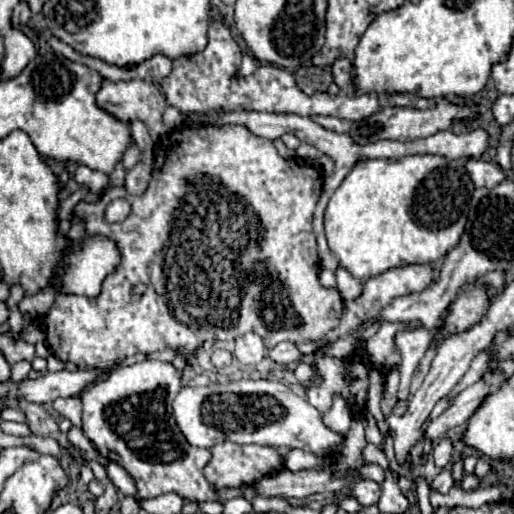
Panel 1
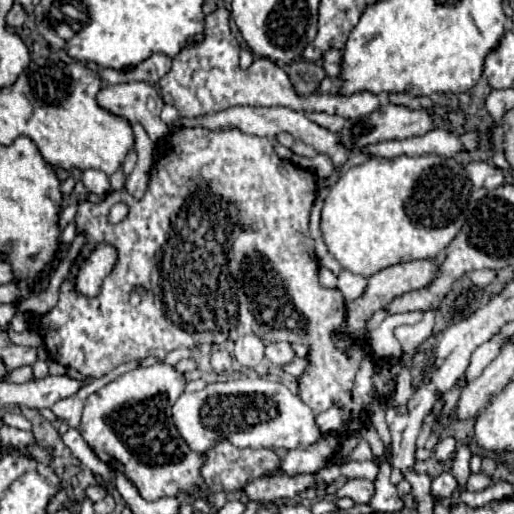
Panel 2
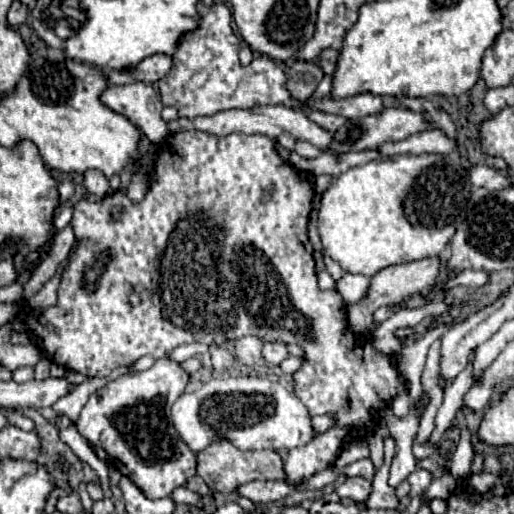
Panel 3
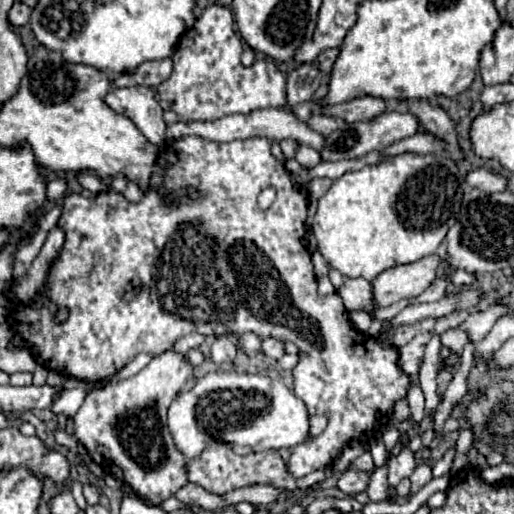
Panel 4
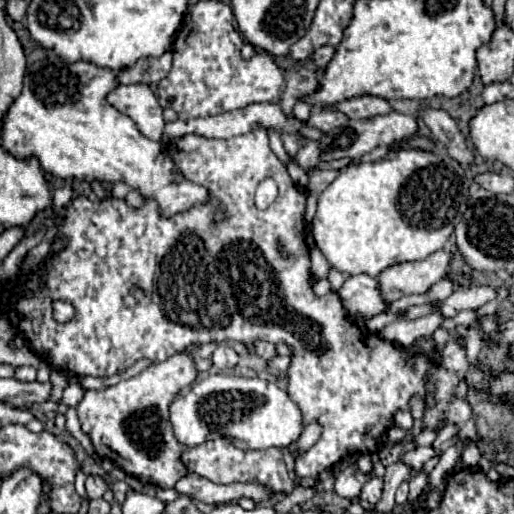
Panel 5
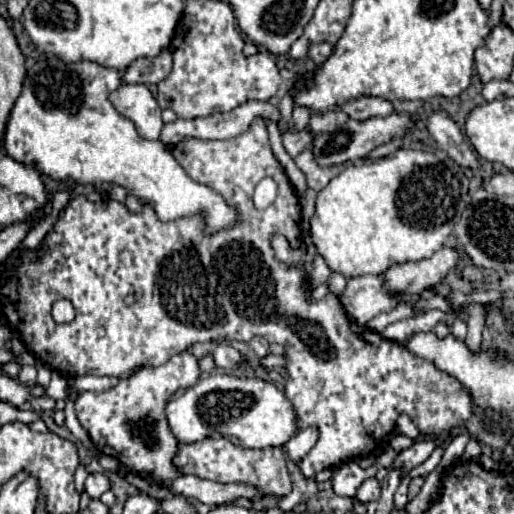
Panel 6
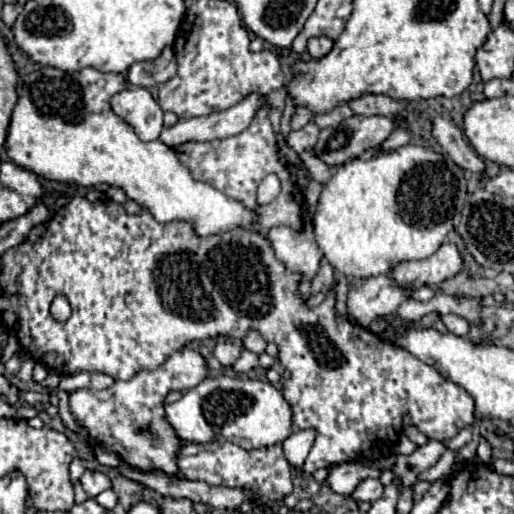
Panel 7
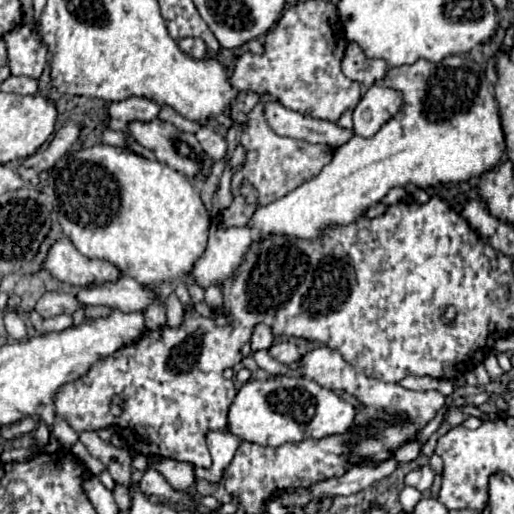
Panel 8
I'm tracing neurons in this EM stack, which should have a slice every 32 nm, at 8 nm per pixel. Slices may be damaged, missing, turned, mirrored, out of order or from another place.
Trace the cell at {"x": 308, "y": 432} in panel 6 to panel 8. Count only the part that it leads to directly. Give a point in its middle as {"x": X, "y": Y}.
{"x": 222, "y": 446}

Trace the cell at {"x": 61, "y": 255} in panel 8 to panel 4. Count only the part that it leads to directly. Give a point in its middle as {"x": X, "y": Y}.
{"x": 404, "y": 281}

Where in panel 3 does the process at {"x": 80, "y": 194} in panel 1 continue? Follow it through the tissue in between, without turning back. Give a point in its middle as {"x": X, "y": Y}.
{"x": 64, "y": 218}

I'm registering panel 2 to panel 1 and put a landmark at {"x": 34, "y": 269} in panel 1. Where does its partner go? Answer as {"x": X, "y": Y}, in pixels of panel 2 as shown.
{"x": 40, "y": 271}

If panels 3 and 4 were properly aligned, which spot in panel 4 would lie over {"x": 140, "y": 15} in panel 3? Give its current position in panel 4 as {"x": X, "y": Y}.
{"x": 141, "y": 19}

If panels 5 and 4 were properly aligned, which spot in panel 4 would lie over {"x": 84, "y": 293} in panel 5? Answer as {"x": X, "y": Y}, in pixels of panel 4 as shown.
{"x": 80, "y": 293}

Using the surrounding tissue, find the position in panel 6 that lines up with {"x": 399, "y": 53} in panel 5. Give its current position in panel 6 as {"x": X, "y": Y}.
{"x": 399, "y": 53}

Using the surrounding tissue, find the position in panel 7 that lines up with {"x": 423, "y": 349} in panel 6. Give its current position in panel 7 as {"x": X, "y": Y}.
{"x": 424, "y": 351}

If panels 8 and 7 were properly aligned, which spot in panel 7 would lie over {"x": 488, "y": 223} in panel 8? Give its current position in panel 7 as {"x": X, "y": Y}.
{"x": 25, "y": 220}

